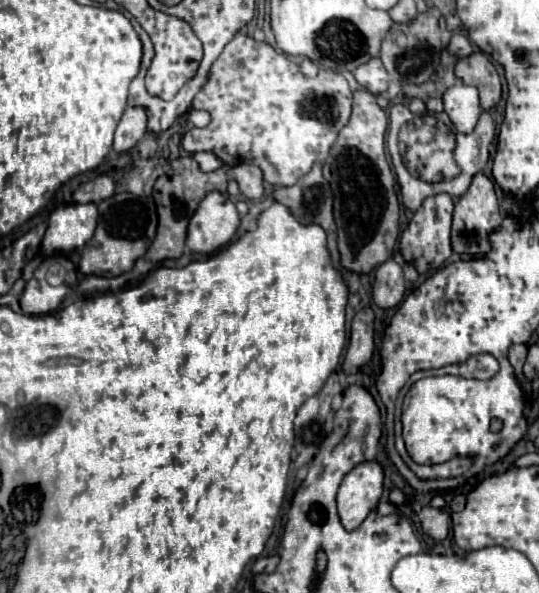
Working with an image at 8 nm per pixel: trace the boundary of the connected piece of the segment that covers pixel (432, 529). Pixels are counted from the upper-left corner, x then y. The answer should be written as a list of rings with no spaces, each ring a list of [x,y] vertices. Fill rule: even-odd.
[[[423,506],[423,510],[419,512],[419,522],[423,532],[427,532],[433,540],[445,540],[451,528],[449,512],[431,506]]]

